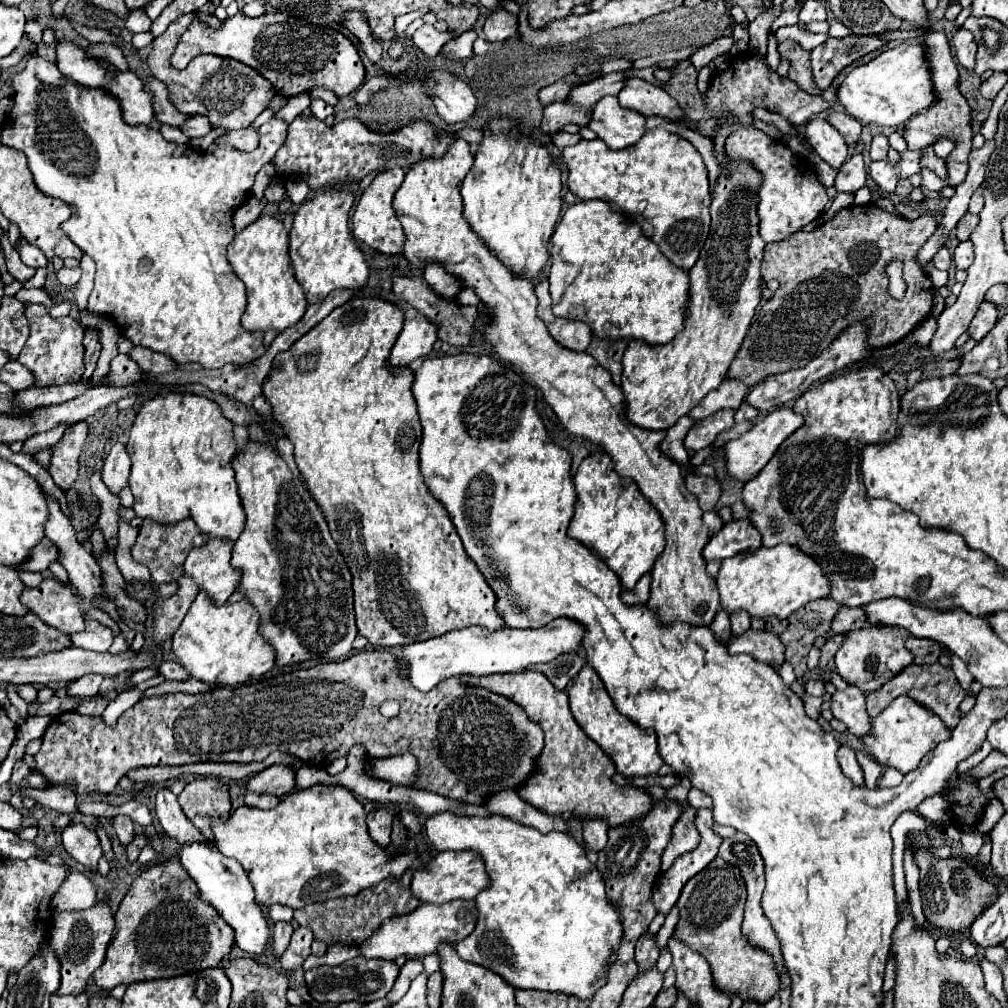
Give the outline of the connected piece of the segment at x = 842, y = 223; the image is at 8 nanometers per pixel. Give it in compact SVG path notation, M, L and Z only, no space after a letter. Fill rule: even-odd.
M867 203L867 205L851 205L841 209L831 221L823 223L819 229L811 233L799 231L781 243L767 243L761 273L763 273L763 279L777 279L779 289L775 291L773 299L763 305L755 323L751 323L749 333L741 343L737 357L729 365L729 373L725 375L725 379L737 379L747 387L753 387L765 377L785 373L789 369L805 367L845 327L849 327L855 321L867 321L871 329L869 345L873 349L887 347L901 341L931 313L933 285L917 265L915 255L919 247L933 235L935 229L937 229L937 221L933 215L923 213L919 219L909 221L909 219L891 215L873 203ZM895 257L903 259L903 279L907 283L907 291L901 301L889 295L889 277L885 273L885 265Z

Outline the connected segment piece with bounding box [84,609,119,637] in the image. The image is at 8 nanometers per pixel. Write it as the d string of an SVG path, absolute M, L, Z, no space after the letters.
M91 609L84 614L85 619L94 619L99 621L99 623L103 623L103 625L107 625L113 633L115 633L115 637L119 635L119 625L105 613L105 611L101 611L101 609Z

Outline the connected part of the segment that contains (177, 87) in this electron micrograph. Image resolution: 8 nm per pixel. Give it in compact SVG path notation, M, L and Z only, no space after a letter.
M201 9L197 13L181 15L177 21L173 21L167 27L167 31L161 37L155 37L155 41L153 41L153 49L147 57L147 65L151 69L151 75L155 75L159 81L165 83L165 87L169 89L169 99L179 113L203 115L209 119L213 129L231 131L231 129L249 127L255 121L255 117L267 109L269 97L277 95L273 85L263 75L259 75L255 69L251 69L249 65L245 65L241 61L221 59L217 55L197 55L183 71L177 71L169 63L181 33L197 15L201 15L205 21L219 21L215 15L207 13L205 9Z

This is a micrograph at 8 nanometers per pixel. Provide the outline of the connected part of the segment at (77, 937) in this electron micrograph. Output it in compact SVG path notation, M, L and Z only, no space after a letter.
M99 901L95 907L85 911L63 911L55 915L51 943L61 961L61 987L57 995L77 995L87 987L89 977L105 961L105 951L115 933L115 921L107 901Z

